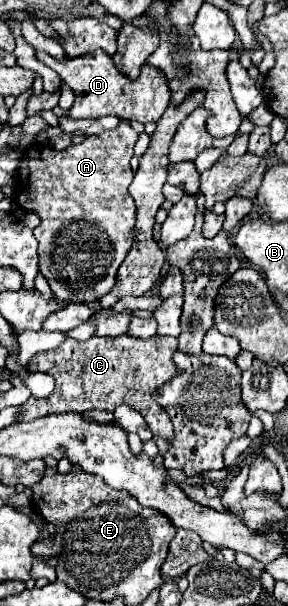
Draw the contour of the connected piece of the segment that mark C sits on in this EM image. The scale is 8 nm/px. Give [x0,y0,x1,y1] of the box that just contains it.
[17,334,177,440]

